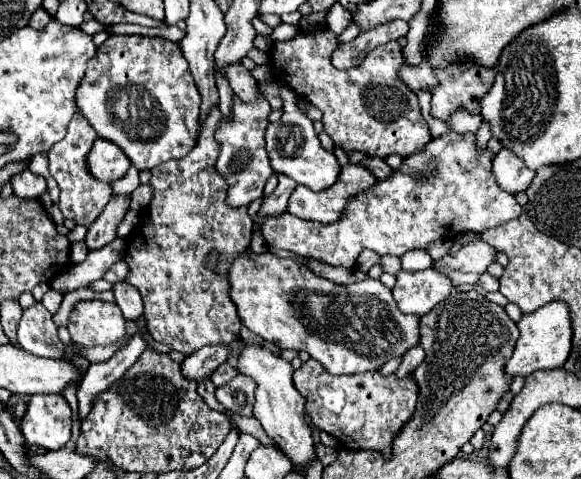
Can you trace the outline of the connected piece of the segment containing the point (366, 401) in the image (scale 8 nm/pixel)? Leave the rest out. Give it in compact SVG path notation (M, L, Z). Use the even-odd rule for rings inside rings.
M313 358L295 370L293 384L305 396L305 412L315 428L329 432L347 450L377 450L383 452L385 458L391 456L395 434L403 428L409 416L413 416L419 396L413 374L399 378L397 374L383 376L381 370L377 370L353 376L333 376Z

